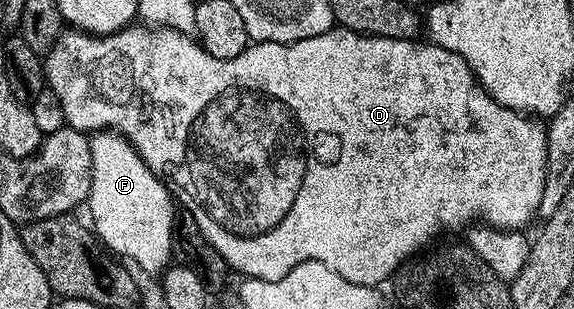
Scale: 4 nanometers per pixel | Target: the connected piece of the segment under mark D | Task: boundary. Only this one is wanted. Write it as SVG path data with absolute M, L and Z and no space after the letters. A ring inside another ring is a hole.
M130 24L124 30L104 36L86 34L76 28L62 33L60 40L50 48L49 53L44 55L43 58L45 80L48 89L53 90L55 96L59 96L59 104L63 108L63 116L66 123L72 129L82 132L109 131L123 135L137 149L139 156L147 164L147 168L151 168L153 175L158 180L165 179L171 183L171 190L175 195L176 201L180 205L182 202L185 208L187 208L188 213L192 214L195 221L199 224L203 236L207 236L207 240L215 248L215 252L219 252L219 256L223 256L223 260L228 264L230 271L237 273L238 270L241 276L244 276L246 279L261 278L263 281L277 281L281 277L287 276L297 265L309 261L319 261L327 265L329 269L337 272L344 280L350 281L351 284L377 288L381 286L380 282L387 281L388 283L418 251L428 247L434 241L432 238L440 230L457 230L460 226L465 228L474 220L480 220L487 226L494 226L496 230L521 230L532 220L533 214L535 218L535 215L538 213L541 197L543 196L543 184L545 183L545 164L547 158L546 127L540 121L526 116L520 110L512 110L506 106L500 106L483 87L478 86L477 79L473 77L473 71L469 69L465 61L458 54L451 52L447 48L435 46L429 40L421 42L422 40L414 40L412 38L381 38L377 34L360 34L354 30L334 28L323 32L319 36L311 36L307 40L299 40L298 42L253 42L246 46L243 52L239 52L239 56L235 56L231 60L219 60L215 56L208 54L202 48L201 43L190 37L188 33L168 28L150 28L145 24L137 25Z

